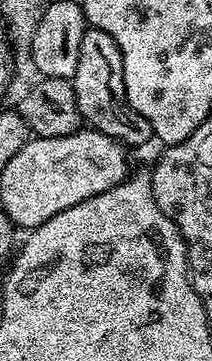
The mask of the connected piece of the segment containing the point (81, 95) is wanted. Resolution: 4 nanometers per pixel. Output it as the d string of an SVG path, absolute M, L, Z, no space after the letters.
M90 27L83 30L81 39L81 55L77 55L77 71L73 78L77 107L81 107L84 122L98 133L109 135L115 141L122 141L124 146L143 145L152 140L149 119L145 115L137 115L128 103L125 95L125 79L121 67L121 51L109 35L100 29Z

